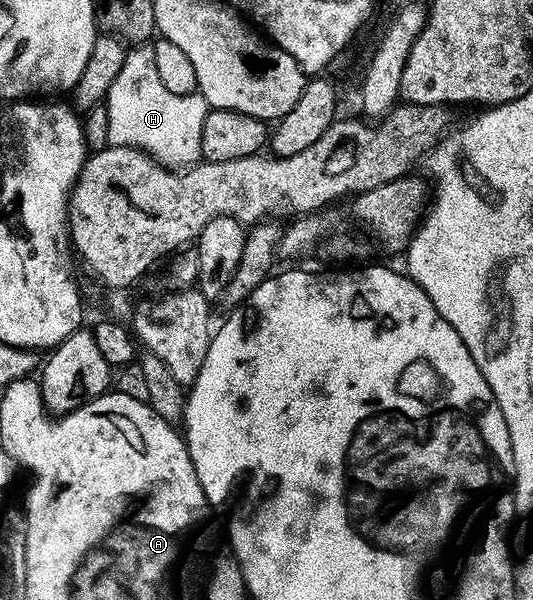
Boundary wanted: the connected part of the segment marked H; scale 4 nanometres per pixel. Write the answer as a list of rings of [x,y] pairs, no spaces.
[[[151,45],[127,52],[122,69],[110,85],[106,106],[111,146],[136,147],[169,169],[187,169],[200,159],[202,121],[208,116],[208,103],[199,93],[179,95],[162,85],[158,69],[154,69]]]

